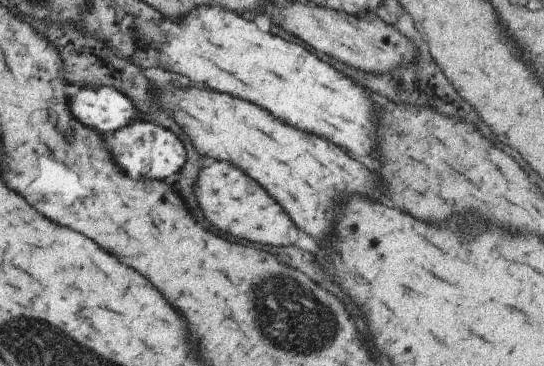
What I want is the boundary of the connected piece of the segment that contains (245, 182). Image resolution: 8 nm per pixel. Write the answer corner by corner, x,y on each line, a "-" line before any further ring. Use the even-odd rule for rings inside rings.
212,162
208,168
202,168
198,172
198,178
194,180
194,196
208,224
228,232
228,236
232,238
264,246
286,246
296,242
296,228
292,226
284,210
276,202
272,202
272,198
256,182
252,182
232,164
-
240,196
242,196
242,208
240,208

